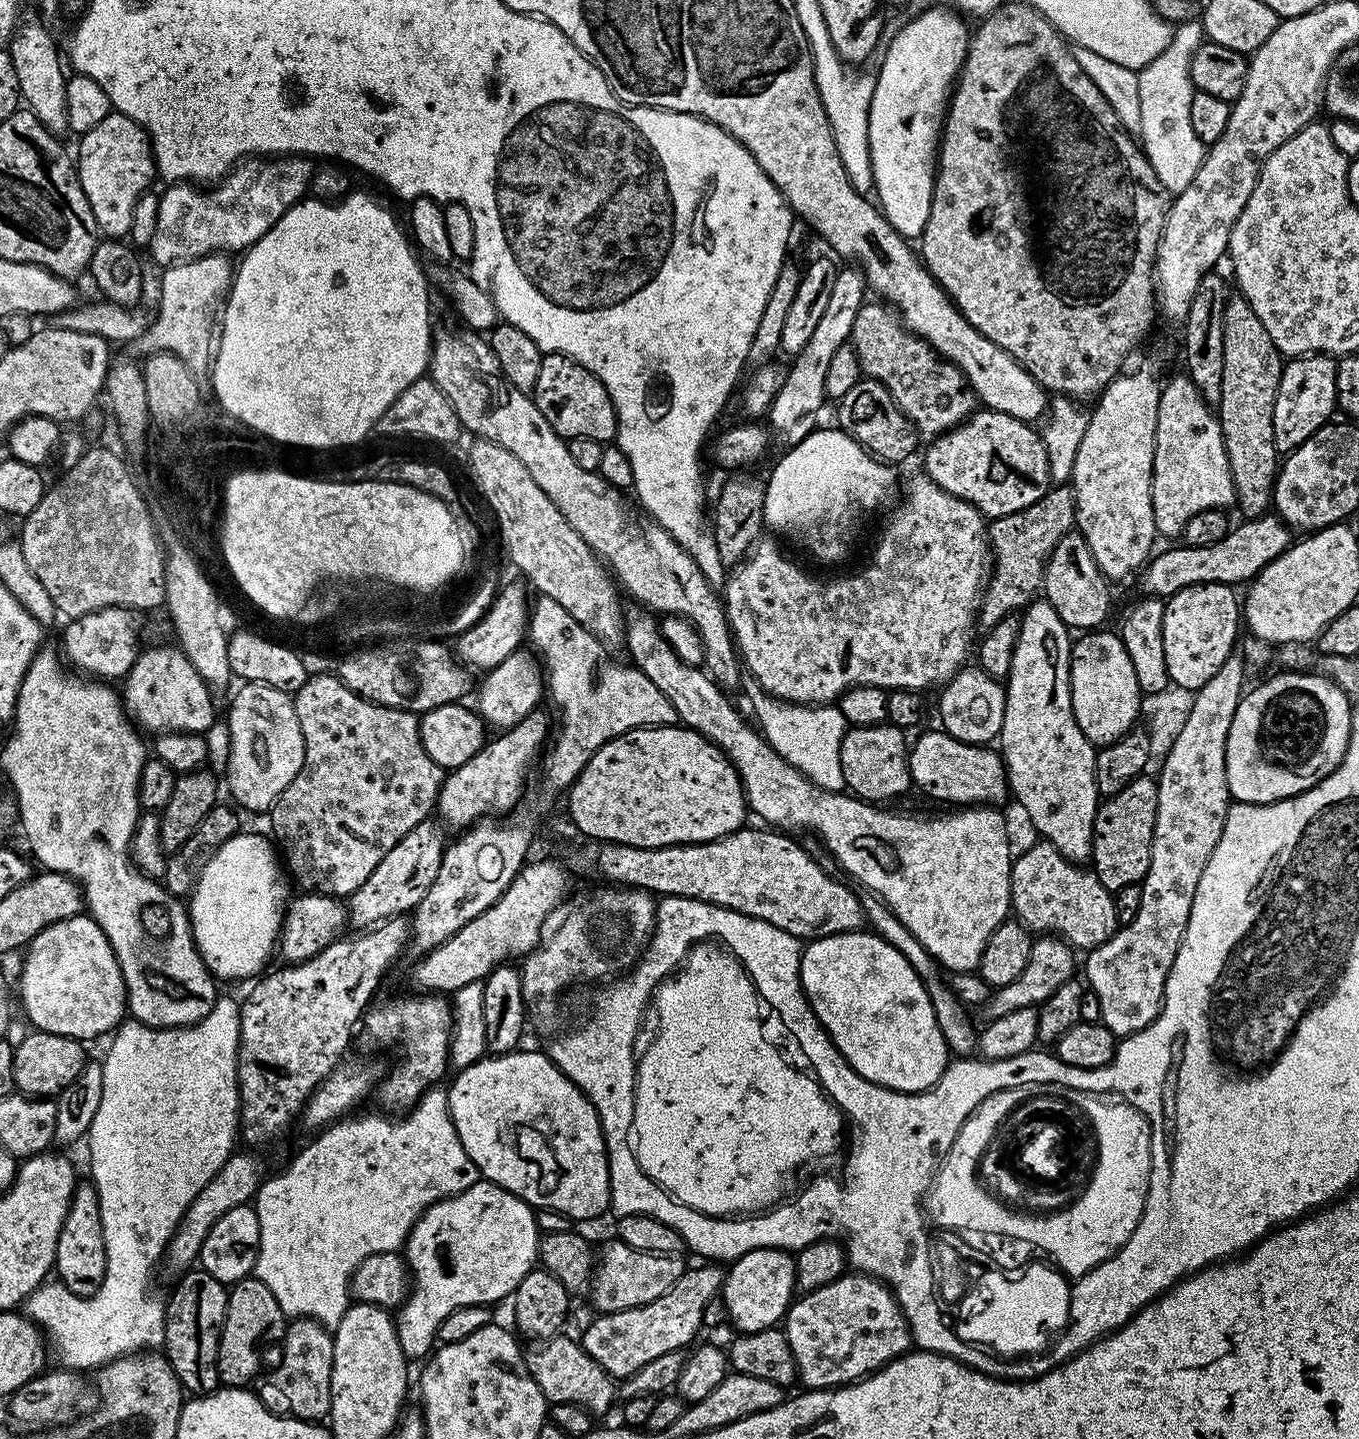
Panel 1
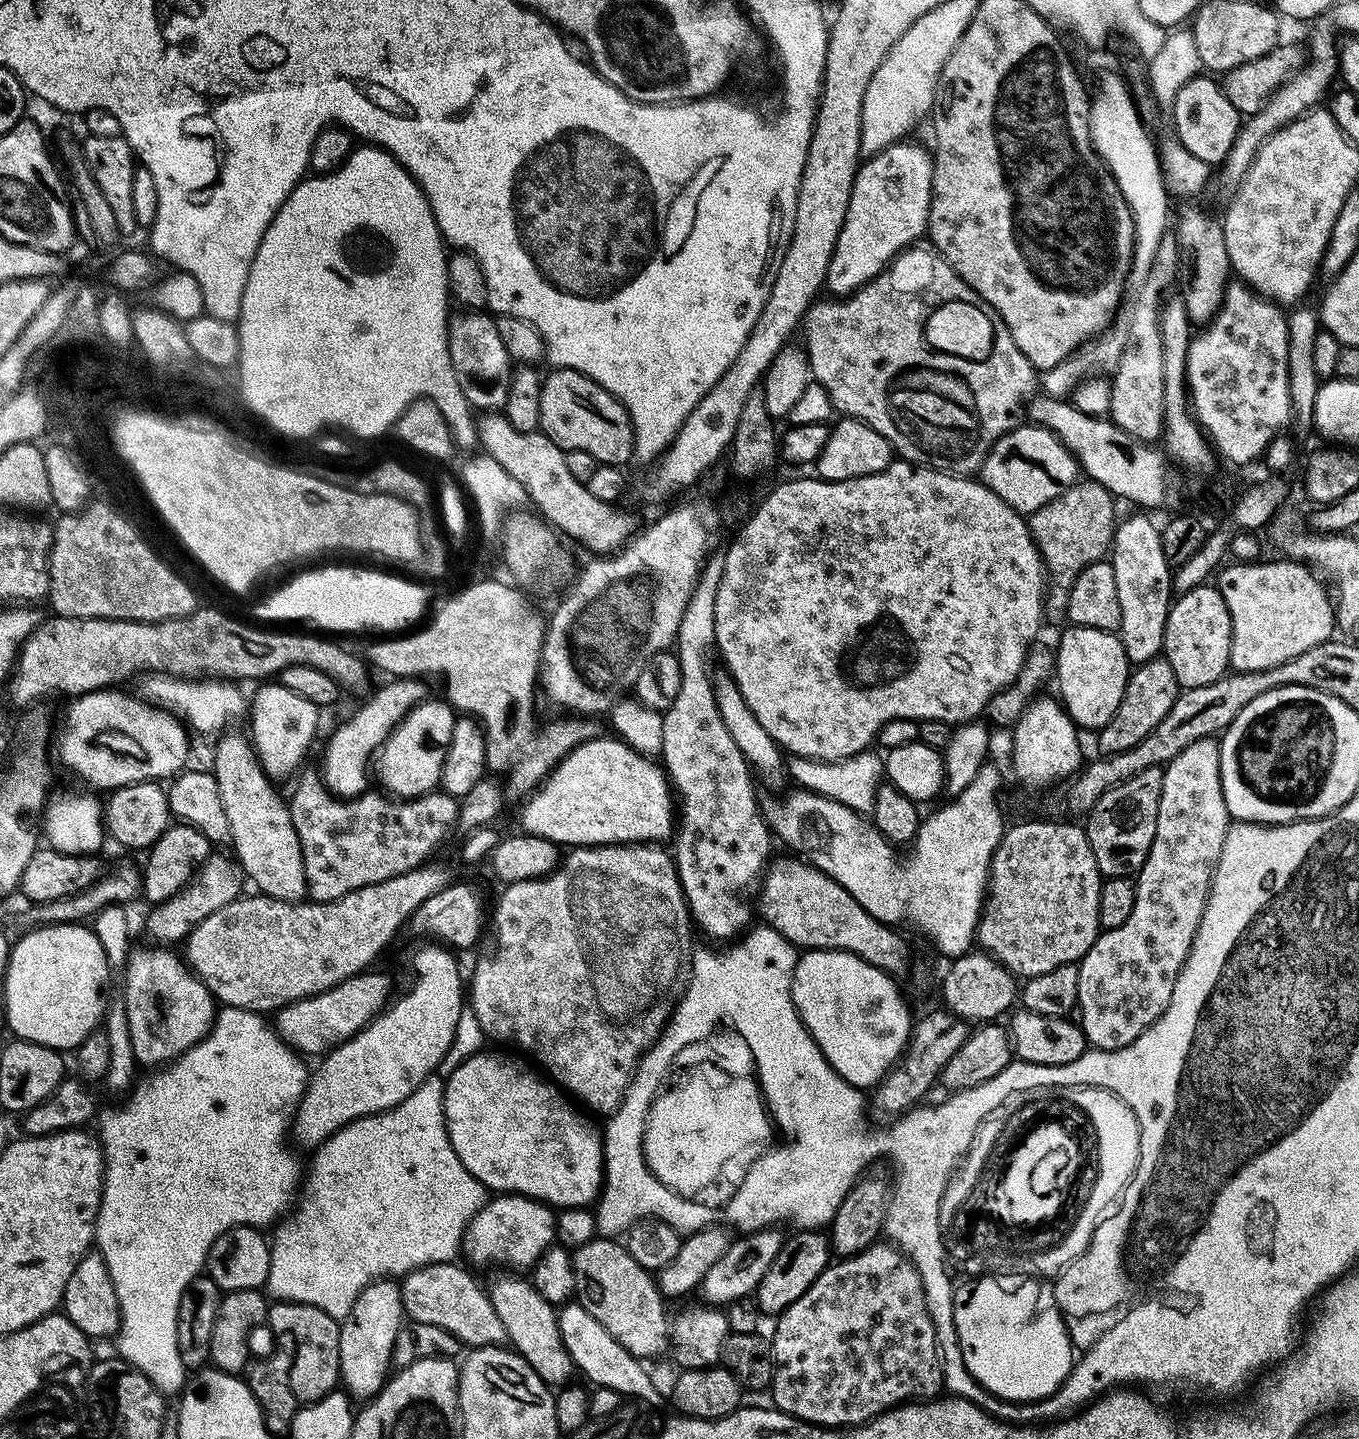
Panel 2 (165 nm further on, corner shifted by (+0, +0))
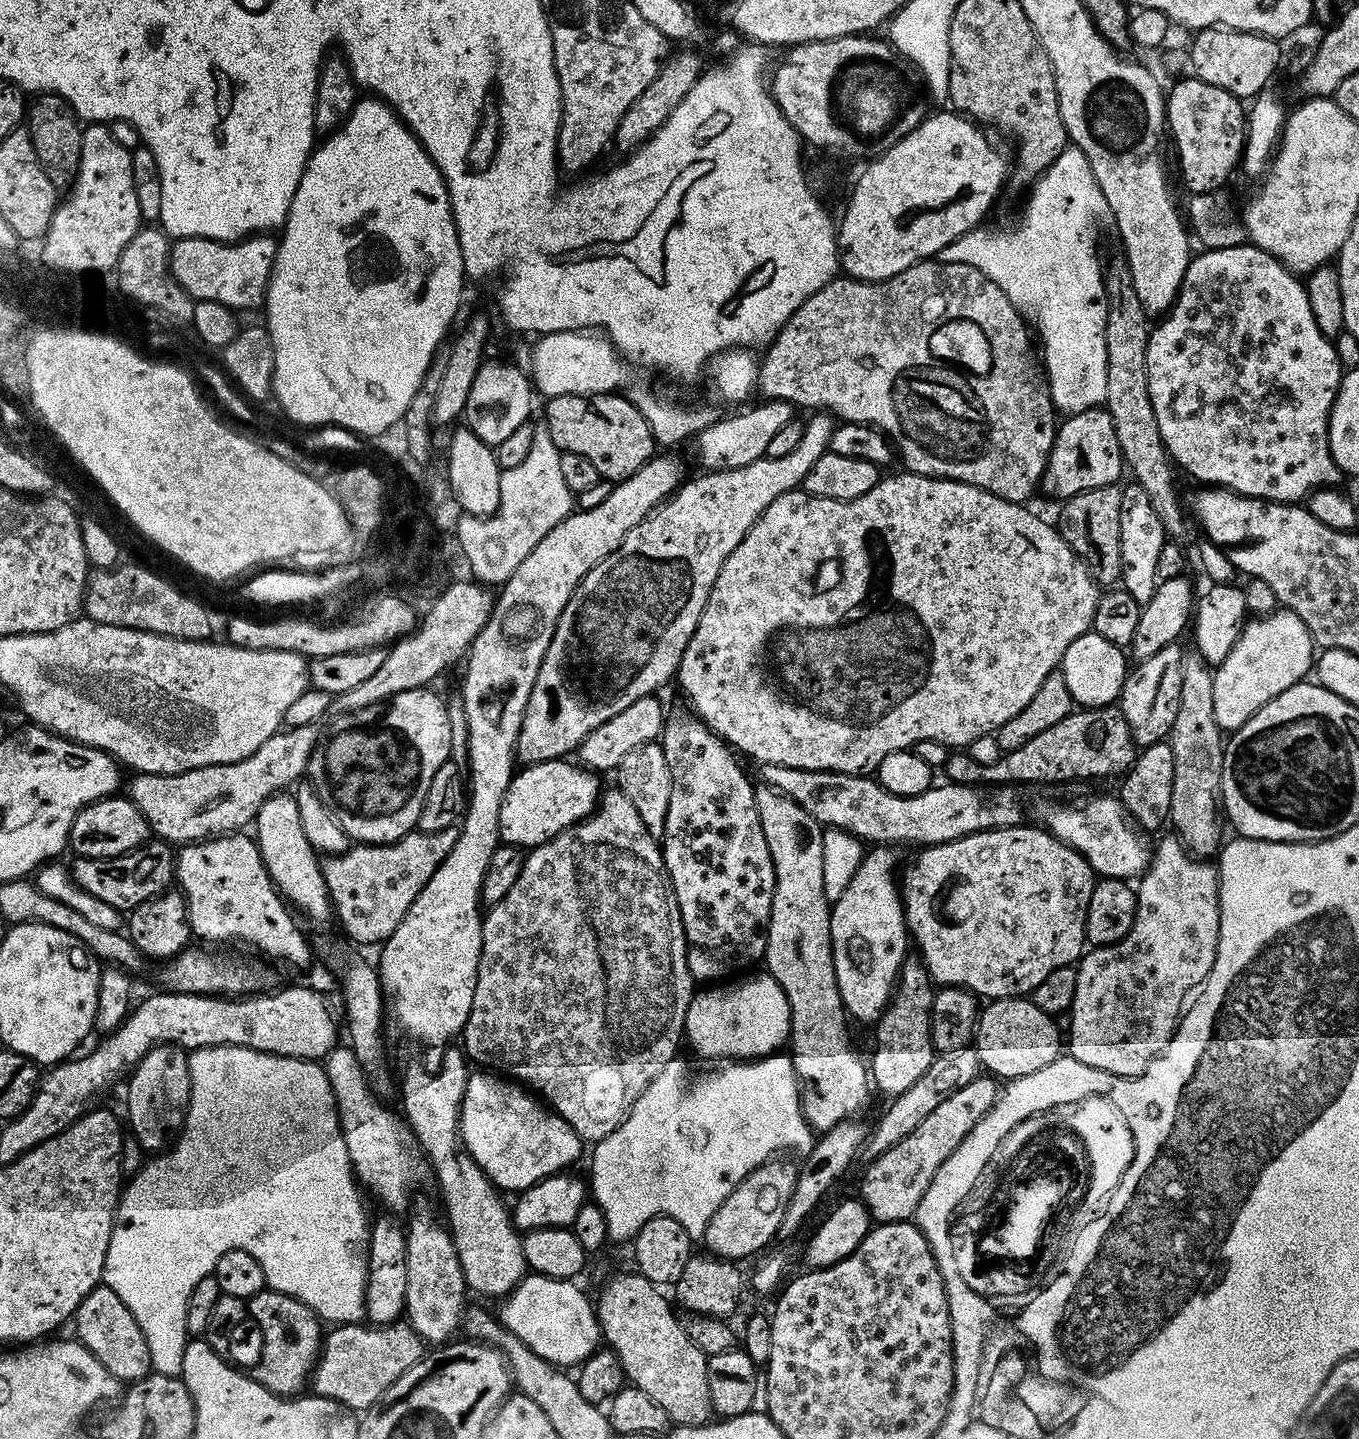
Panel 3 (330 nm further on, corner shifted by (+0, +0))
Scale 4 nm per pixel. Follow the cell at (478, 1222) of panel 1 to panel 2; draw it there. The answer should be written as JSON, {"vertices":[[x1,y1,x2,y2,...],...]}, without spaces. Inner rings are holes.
{"vertices":[[496,1194,489,1199,488,1203,481,1208,480,1213,468,1224,468,1228,464,1232,464,1243,462,1245,463,1255,468,1255,470,1259,476,1264,501,1264,501,1269,504,1270,528,1270,531,1269,533,1264,538,1262,538,1258,548,1248,553,1247,556,1239,556,1212,553,1211,549,1205,533,1200,530,1196,517,1196,515,1194]]}

